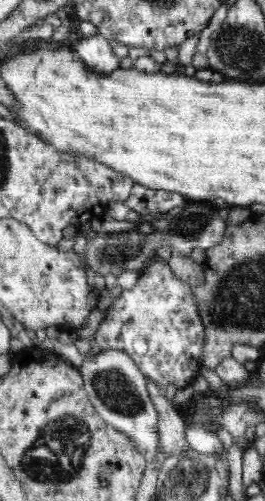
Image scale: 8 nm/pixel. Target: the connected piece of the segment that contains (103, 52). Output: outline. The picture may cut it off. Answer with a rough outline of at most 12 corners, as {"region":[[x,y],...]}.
{"region":[[102,35],[85,37],[74,49],[99,75],[120,66]]}

